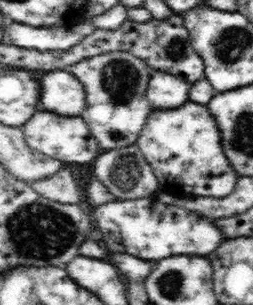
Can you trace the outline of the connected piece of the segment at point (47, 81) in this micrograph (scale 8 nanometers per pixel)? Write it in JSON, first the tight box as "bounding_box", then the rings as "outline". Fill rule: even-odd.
{"bounding_box":[38,70,86,117],"outline":[[[64,70],[44,73],[38,81],[40,103],[44,111],[64,117],[78,116],[86,107],[86,92],[82,82]]]}

